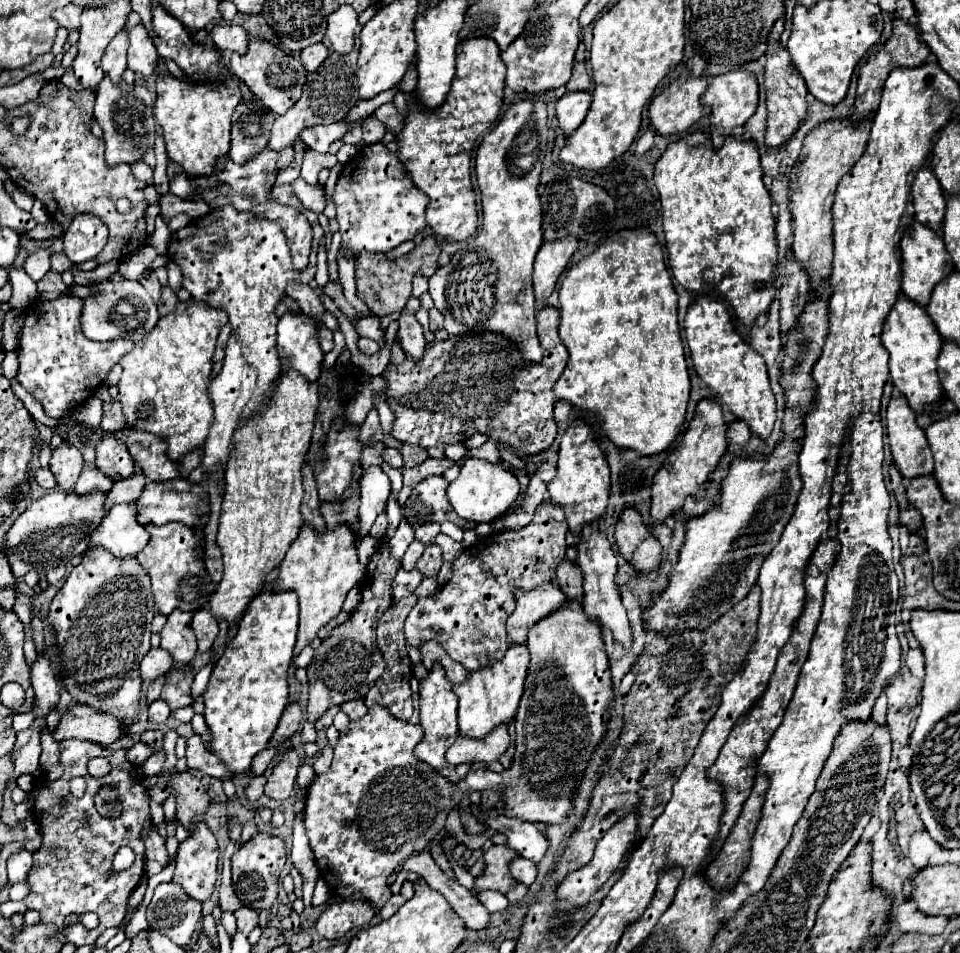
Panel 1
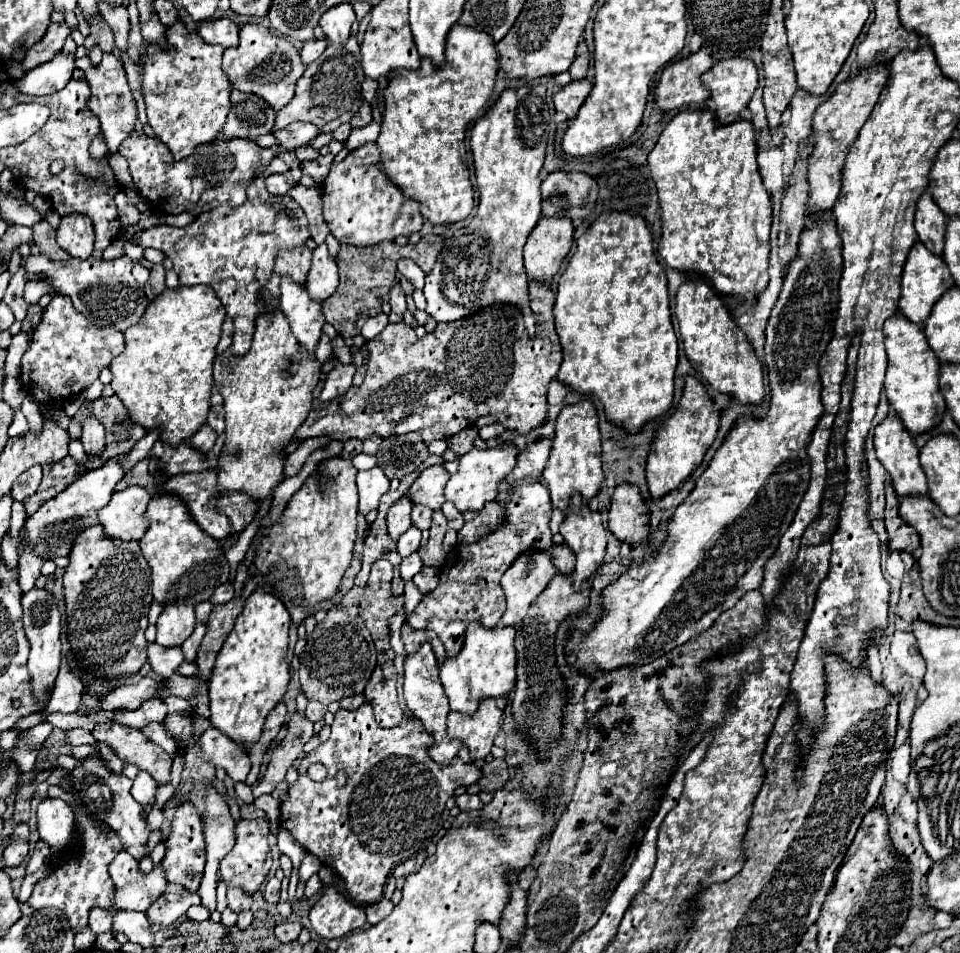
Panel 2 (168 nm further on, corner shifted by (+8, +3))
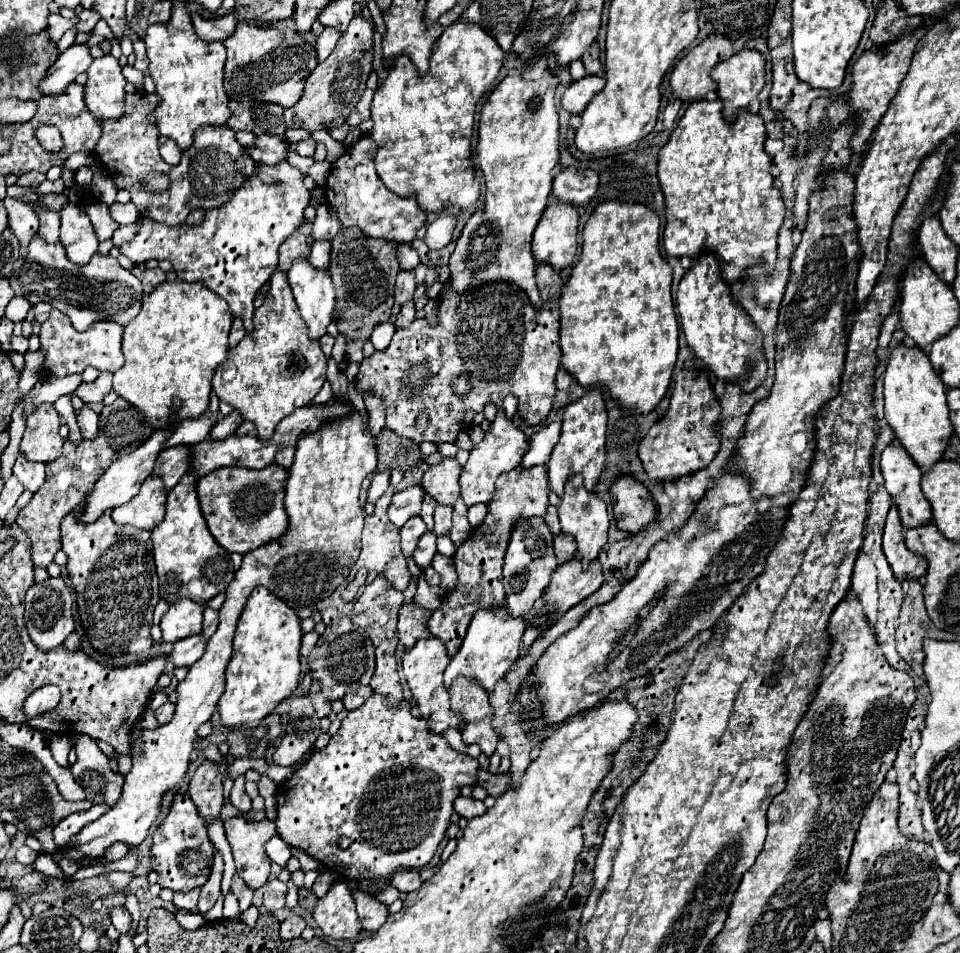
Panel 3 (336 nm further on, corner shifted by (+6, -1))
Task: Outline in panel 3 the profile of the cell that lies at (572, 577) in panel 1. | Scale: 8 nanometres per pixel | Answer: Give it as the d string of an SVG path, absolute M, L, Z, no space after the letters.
M560 533L556 539L554 539L554 553L558 557L560 563L572 559L576 555L576 539L572 535L566 535L566 533Z

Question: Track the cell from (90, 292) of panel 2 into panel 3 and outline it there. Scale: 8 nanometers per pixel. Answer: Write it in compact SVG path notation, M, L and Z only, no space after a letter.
M38 235L32 237L26 257L16 259L10 273L10 285L16 295L28 299L32 305L44 301L70 317L74 329L84 331L92 321L116 321L126 325L132 321L144 297L140 279L124 269L114 257L96 253L88 265L68 261L62 243L46 243Z

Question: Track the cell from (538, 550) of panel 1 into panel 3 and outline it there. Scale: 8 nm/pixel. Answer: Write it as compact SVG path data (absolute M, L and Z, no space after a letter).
M534 465L530 469L516 467L498 477L496 491L488 503L488 515L484 523L472 531L470 539L464 541L452 557L458 573L458 585L452 593L444 595L442 605L432 613L428 621L430 633L446 643L450 657L458 653L472 615L484 605L500 605L506 597L502 589L502 563L504 563L504 549L508 547L508 537L512 533L512 521L516 517L534 517L534 515L544 517L546 505L548 505L548 473L544 465Z

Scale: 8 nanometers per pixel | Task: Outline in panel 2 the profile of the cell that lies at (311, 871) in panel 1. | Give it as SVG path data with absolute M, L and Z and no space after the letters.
M306 853L304 859L302 859L302 863L300 863L300 867L298 867L298 879L300 879L300 881L310 879L312 875L318 873L320 867L322 867L322 863L320 863L312 853Z

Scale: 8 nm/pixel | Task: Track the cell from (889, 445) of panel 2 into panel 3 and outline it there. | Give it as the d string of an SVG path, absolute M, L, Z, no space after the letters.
M896 443L888 445L882 453L880 467L886 481L886 489L900 513L902 525L906 529L928 525L932 519L932 511L928 499L920 489L922 471L904 451L904 447Z

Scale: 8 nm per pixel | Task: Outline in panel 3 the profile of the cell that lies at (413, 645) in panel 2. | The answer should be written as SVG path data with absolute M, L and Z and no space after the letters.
M416 603L402 605L400 617L398 617L398 637L406 649L410 649L418 639L430 637L430 631L428 631L430 615L432 615L432 611L422 609Z

